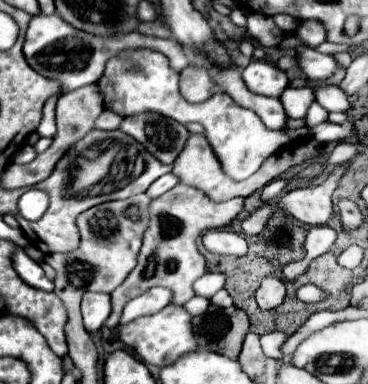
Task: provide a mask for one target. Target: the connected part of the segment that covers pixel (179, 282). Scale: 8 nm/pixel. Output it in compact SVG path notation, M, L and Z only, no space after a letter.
M178 183L168 193L156 197L150 203L150 227L144 235L144 245L138 255L138 265L126 277L126 281L112 291L112 313L106 319L108 329L116 329L124 305L142 295L150 287L168 287L174 291L174 305L184 305L196 293L192 289L194 281L206 273L206 259L200 255L196 239L208 231L228 225L242 211L242 197L234 197L224 203L210 201L202 191Z

